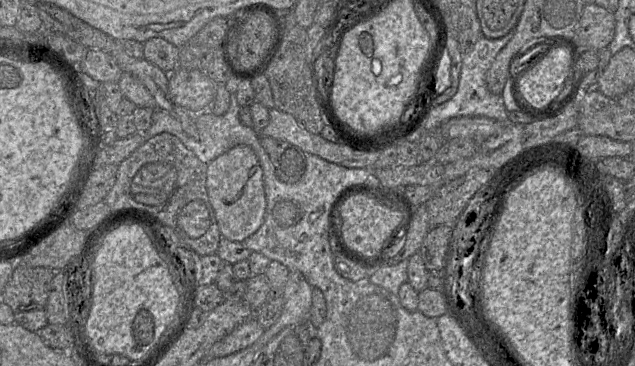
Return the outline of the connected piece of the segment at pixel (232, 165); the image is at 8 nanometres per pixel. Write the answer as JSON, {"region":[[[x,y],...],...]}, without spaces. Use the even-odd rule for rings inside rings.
{"region":[[[233,147],[208,163],[206,188],[222,237],[242,242],[264,222],[266,197],[263,169],[251,147]]]}

